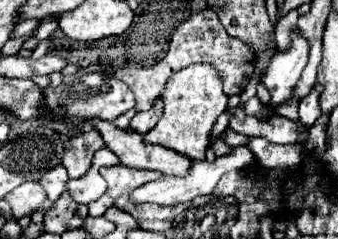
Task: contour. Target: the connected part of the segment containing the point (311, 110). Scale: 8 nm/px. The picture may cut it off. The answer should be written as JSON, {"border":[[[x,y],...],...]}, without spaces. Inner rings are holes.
{"border":[[[312,89],[310,95],[300,101],[300,121],[302,121],[302,125],[312,127],[318,121],[318,117],[322,115],[318,99],[320,99],[320,95],[316,93],[316,89]]]}

